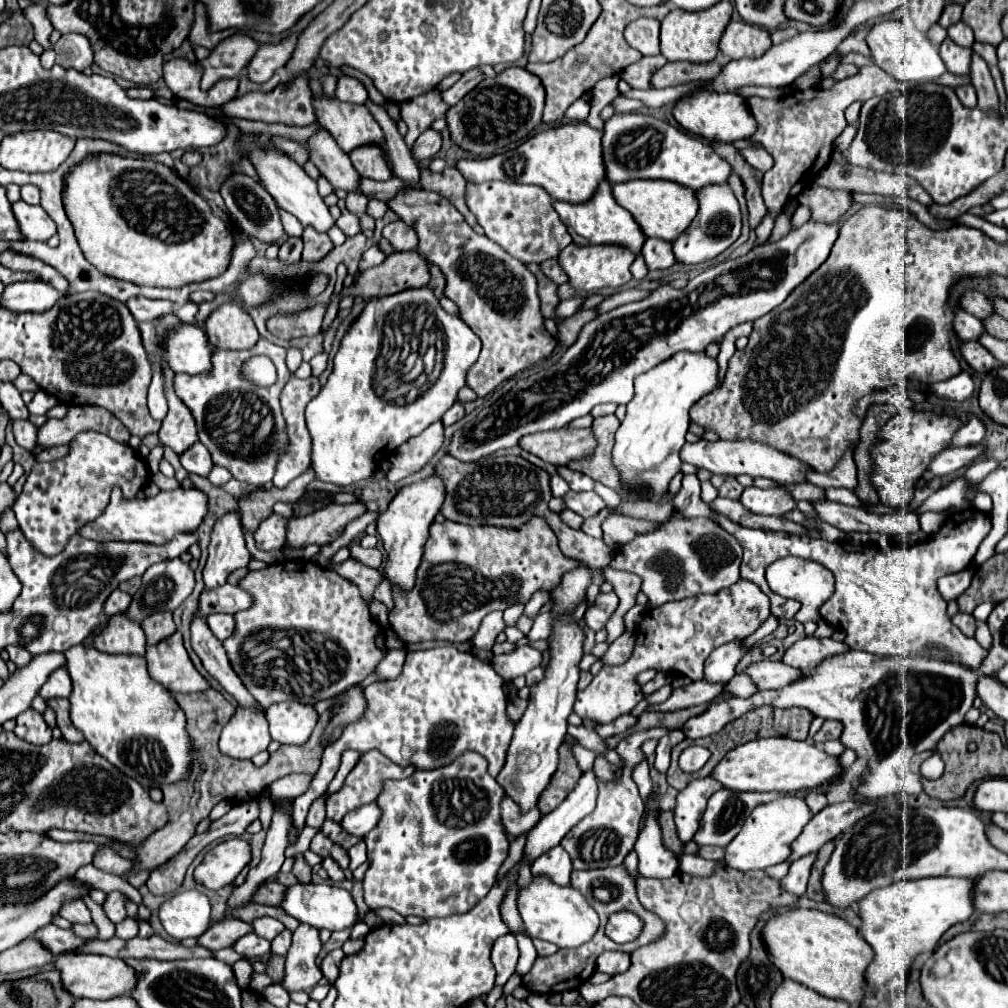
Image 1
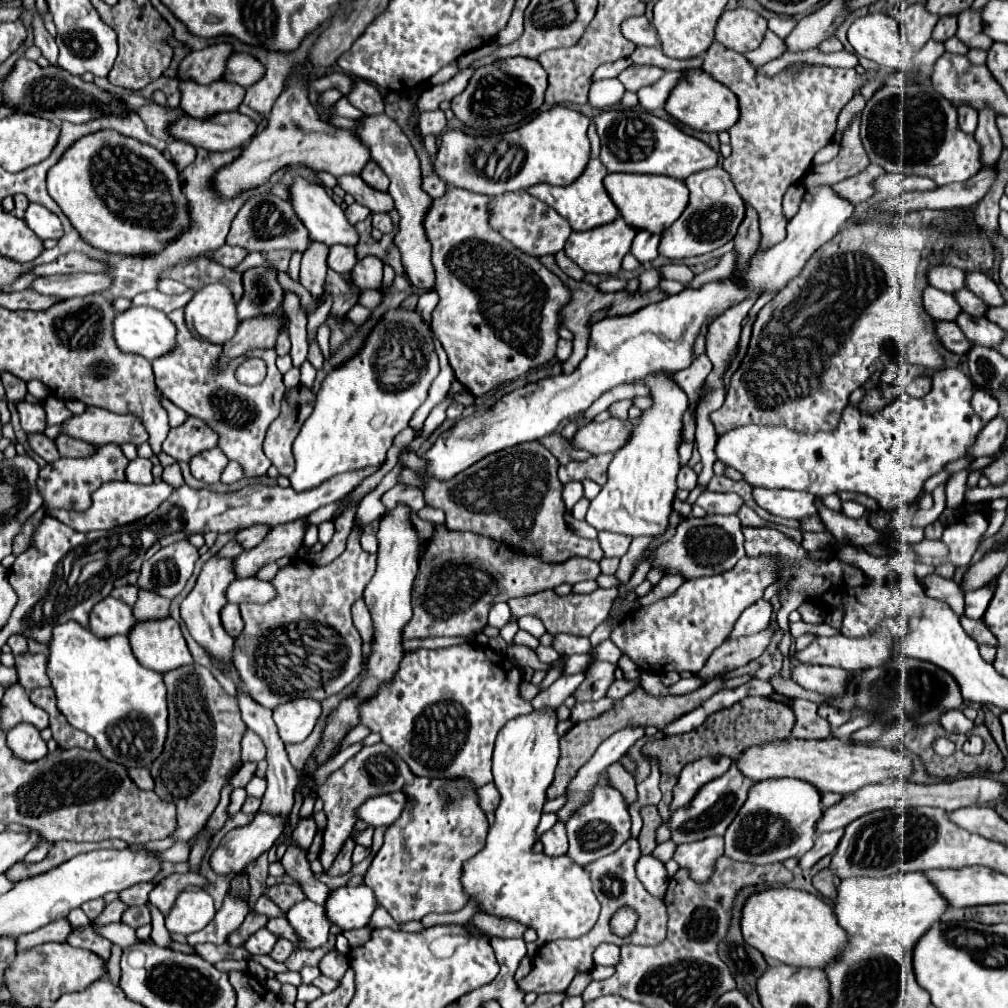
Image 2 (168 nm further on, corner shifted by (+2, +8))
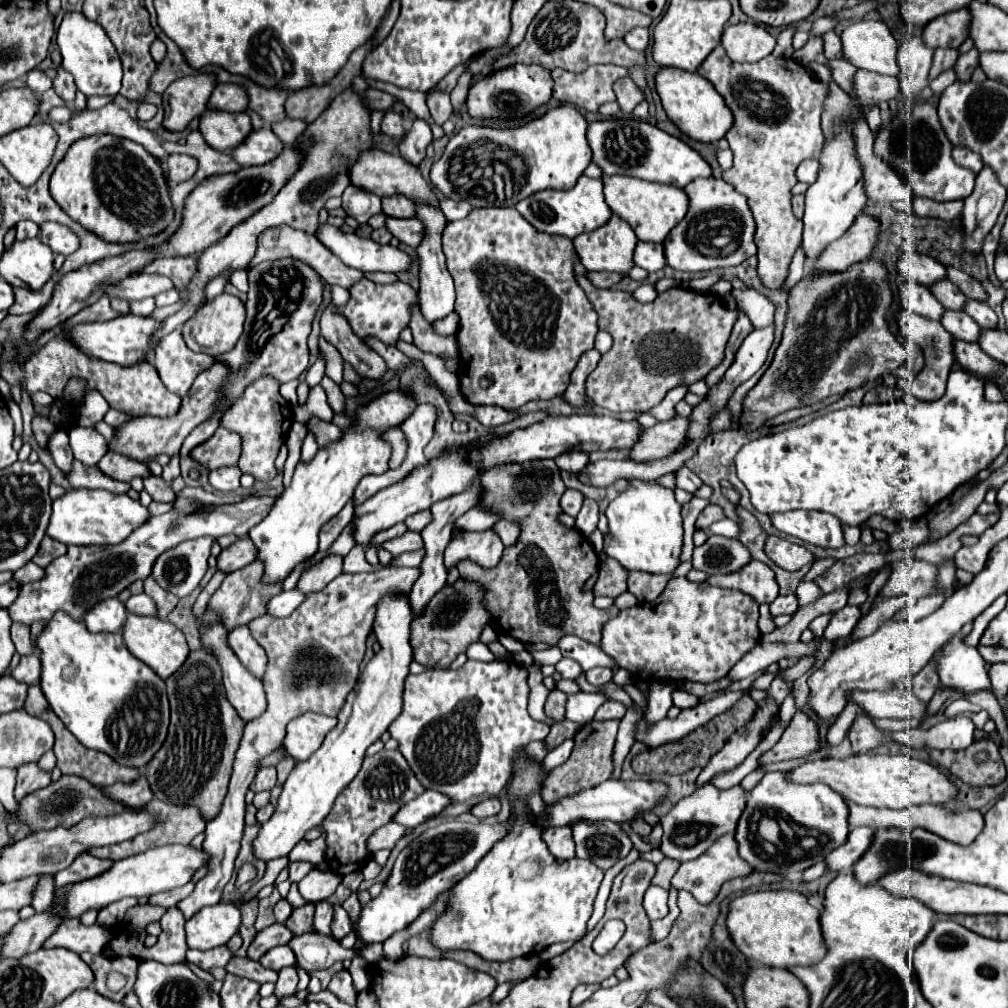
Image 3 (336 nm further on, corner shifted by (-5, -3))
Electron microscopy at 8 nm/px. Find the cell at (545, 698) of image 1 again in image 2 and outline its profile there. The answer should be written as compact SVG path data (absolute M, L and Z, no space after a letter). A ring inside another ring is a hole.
M543 710L533 712L529 716L519 716L515 720L509 720L497 736L495 750L493 750L493 782L501 794L501 802L495 810L495 822L489 828L485 848L469 858L463 864L461 884L469 900L477 902L477 910L491 914L495 918L509 918L515 922L525 924L527 928L533 928L537 932L538 939L534 942L532 951L528 949L527 955L534 958L535 952L543 944L557 940L557 938L579 938L587 934L599 916L599 902L593 894L593 884L589 878L589 872L569 856L551 858L543 852L533 852L537 838L537 824L543 812L545 804L545 790L553 782L553 772L559 760L559 736L557 736L557 716L555 710Z

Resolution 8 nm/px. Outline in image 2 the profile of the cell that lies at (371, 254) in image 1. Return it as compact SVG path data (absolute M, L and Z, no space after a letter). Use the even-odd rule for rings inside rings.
M375 256L363 258L351 270L351 282L355 286L355 294L361 296L363 290L381 290L383 280L383 262Z

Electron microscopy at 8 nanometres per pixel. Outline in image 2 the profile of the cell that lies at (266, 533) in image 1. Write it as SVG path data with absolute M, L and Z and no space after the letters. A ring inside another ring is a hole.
M257 524L257 526L251 526L251 528L239 530L235 534L235 542L247 550L247 548L253 548L255 544L259 544L267 536L267 532L269 532L269 526Z

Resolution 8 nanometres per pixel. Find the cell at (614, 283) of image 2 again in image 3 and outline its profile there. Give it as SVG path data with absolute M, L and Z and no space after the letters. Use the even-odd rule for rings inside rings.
M642 283L634 293L632 293L632 297L634 299L638 299L638 301L642 301L642 303L648 303L648 301L652 301L654 297L656 297L656 291L654 291L654 285L648 285L648 283Z

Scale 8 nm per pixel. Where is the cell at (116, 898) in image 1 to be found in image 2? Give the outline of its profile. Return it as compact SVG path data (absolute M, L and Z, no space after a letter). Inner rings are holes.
M145 882L145 884L137 884L137 886L131 886L127 888L125 892L121 892L121 900L127 904L127 906L143 906L147 904L147 898L149 898L149 892L155 888L155 882Z

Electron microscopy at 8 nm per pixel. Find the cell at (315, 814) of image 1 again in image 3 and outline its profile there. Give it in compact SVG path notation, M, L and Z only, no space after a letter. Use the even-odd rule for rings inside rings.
M292 861L288 869L290 869L290 881L300 881L302 877L308 875L308 871L314 869L314 865L310 861Z

